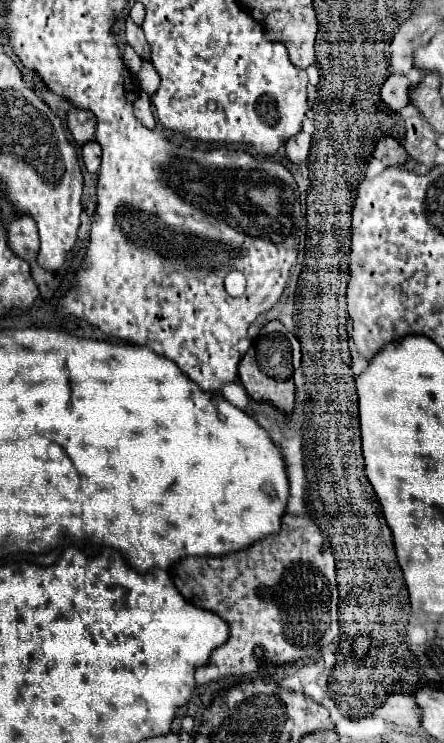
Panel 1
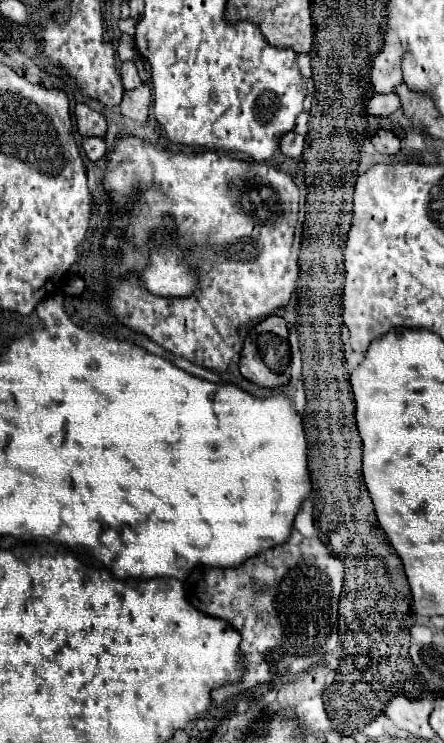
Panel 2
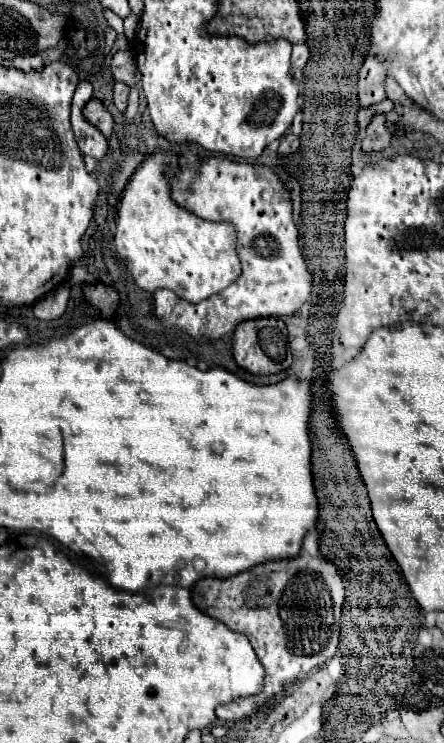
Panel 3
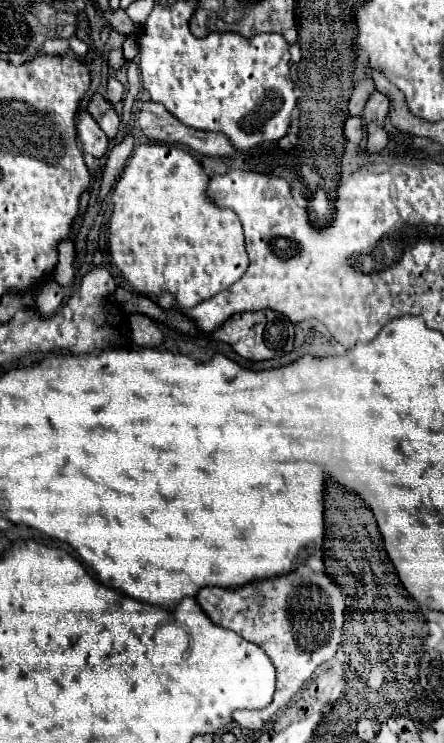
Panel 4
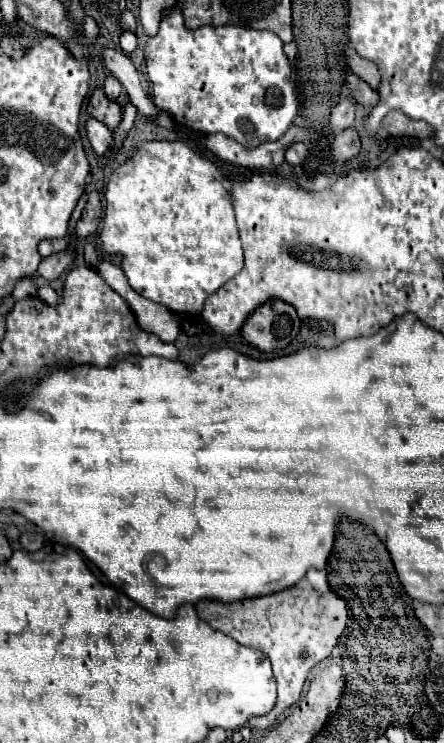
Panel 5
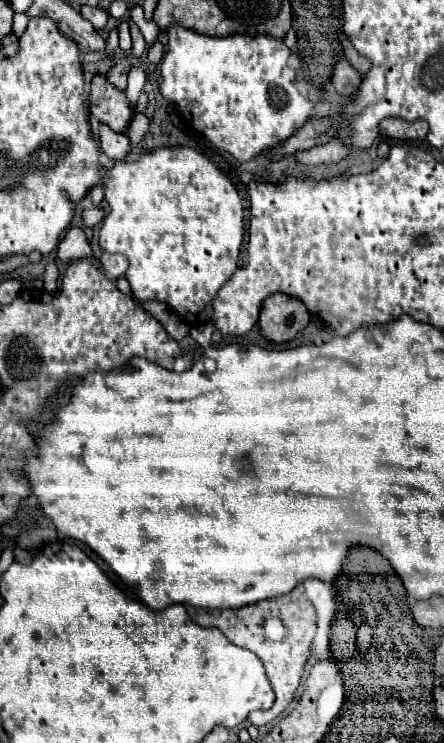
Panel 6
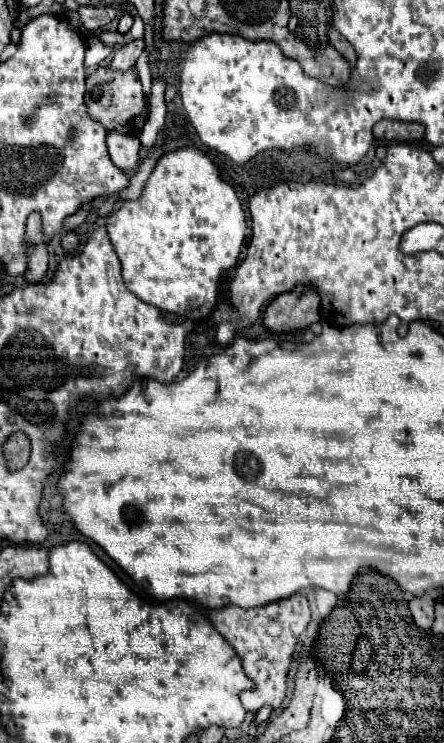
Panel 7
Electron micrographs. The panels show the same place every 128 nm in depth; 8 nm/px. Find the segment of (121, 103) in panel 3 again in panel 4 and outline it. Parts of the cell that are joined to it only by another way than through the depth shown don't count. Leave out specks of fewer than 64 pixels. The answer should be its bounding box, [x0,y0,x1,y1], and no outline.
[106,80,124,104]

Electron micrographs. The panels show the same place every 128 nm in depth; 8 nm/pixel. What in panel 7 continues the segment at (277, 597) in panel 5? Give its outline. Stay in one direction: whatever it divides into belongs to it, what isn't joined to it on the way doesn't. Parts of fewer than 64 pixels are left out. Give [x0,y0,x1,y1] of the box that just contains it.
[206,592,310,714]

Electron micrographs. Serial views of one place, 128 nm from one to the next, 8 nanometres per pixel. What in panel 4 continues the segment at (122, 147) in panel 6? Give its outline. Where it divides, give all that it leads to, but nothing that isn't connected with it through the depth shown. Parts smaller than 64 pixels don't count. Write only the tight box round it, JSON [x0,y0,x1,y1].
[76,110,108,158]

